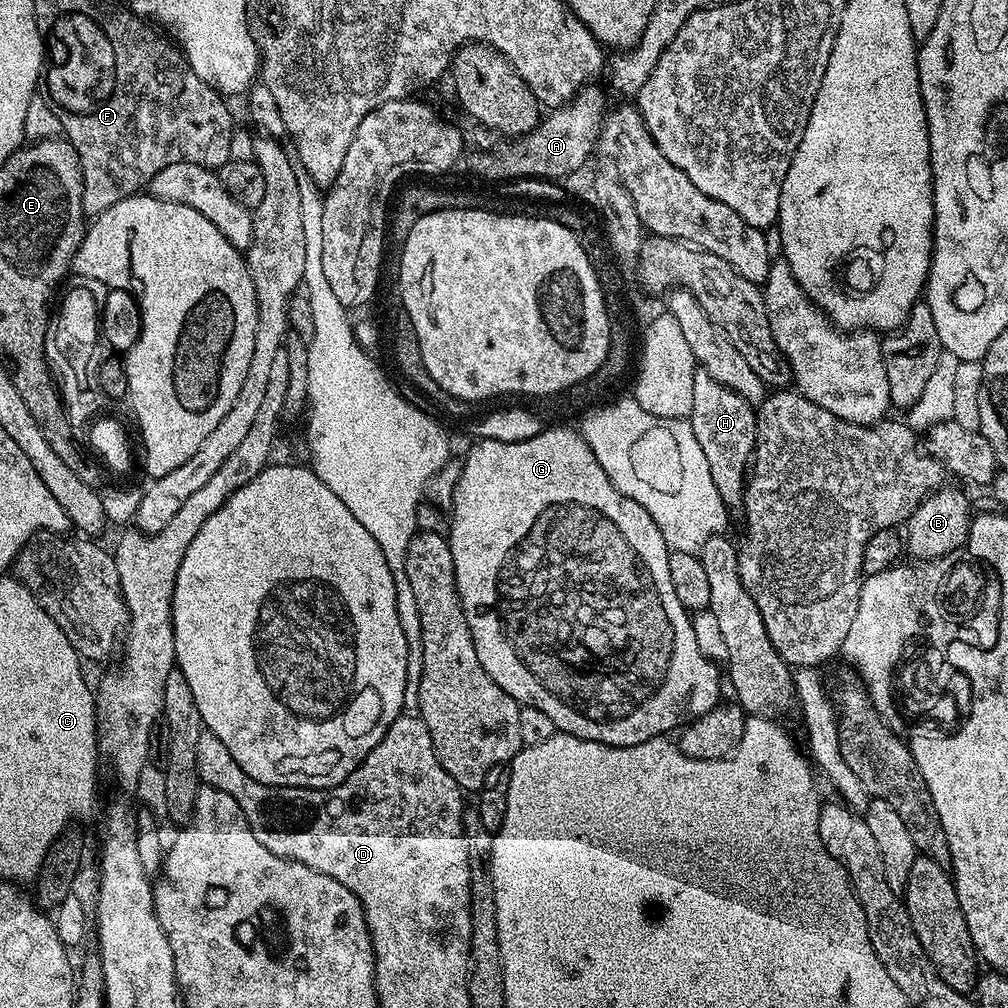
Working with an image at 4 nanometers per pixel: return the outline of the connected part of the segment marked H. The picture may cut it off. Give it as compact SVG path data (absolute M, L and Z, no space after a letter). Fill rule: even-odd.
M698 370L694 374L694 406L690 423L702 455L710 466L710 478L722 494L722 502L736 510L744 503L744 485L750 471L752 451L756 445L756 408L734 390L714 382L710 374Z

